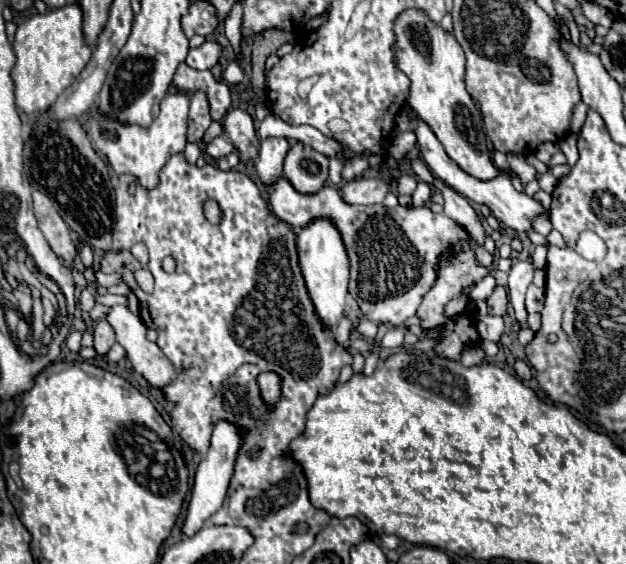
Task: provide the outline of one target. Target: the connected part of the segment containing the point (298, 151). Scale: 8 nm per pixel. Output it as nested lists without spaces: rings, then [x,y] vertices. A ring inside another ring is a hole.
[[[292,142],[284,158],[284,176],[298,192],[318,192],[328,180],[328,158],[306,144]]]

